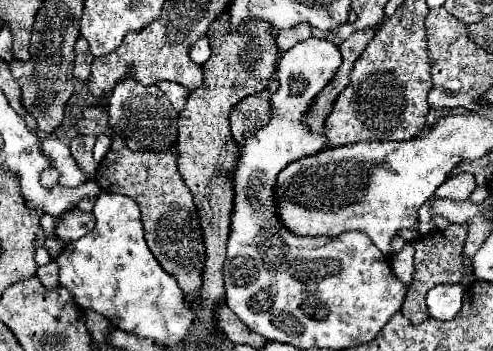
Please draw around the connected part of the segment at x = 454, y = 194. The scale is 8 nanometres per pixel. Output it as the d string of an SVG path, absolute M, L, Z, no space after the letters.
M459 173L459 175L449 177L443 185L439 185L437 191L435 191L435 197L439 197L439 199L455 199L455 201L461 199L461 201L465 201L465 199L469 199L469 195L471 195L471 191L475 187L477 187L477 183L475 183L473 175Z

